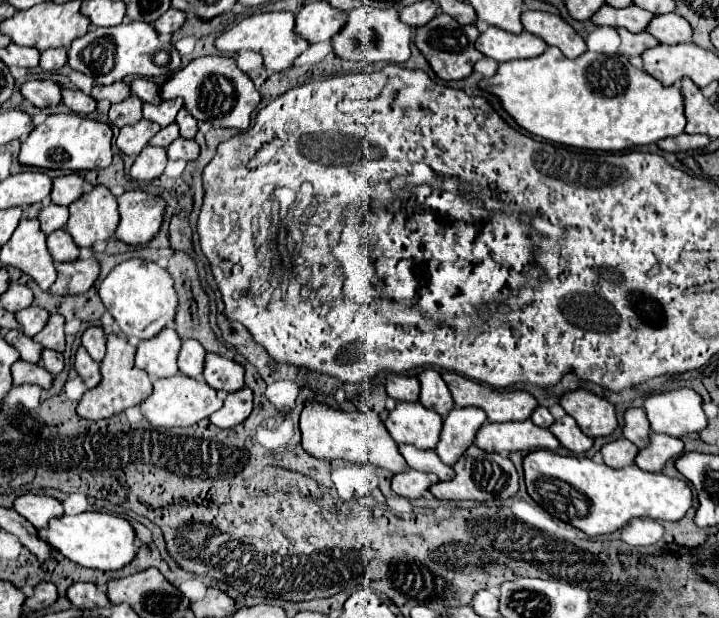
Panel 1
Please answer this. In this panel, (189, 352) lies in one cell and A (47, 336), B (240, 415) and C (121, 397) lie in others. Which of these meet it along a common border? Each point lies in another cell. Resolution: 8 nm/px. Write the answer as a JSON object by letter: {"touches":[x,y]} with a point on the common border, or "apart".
{"A":"apart","B":"apart","C":"apart"}

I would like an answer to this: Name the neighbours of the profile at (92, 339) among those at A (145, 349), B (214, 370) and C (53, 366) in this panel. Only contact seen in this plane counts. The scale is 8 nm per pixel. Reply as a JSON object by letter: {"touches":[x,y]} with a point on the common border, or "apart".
{"A":"apart","B":"apart","C":"apart"}

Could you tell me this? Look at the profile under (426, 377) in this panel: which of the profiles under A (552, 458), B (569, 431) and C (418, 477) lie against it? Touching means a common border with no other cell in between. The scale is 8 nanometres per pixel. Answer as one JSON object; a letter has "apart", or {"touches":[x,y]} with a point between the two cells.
{"A":"apart","B":"apart","C":"apart"}

